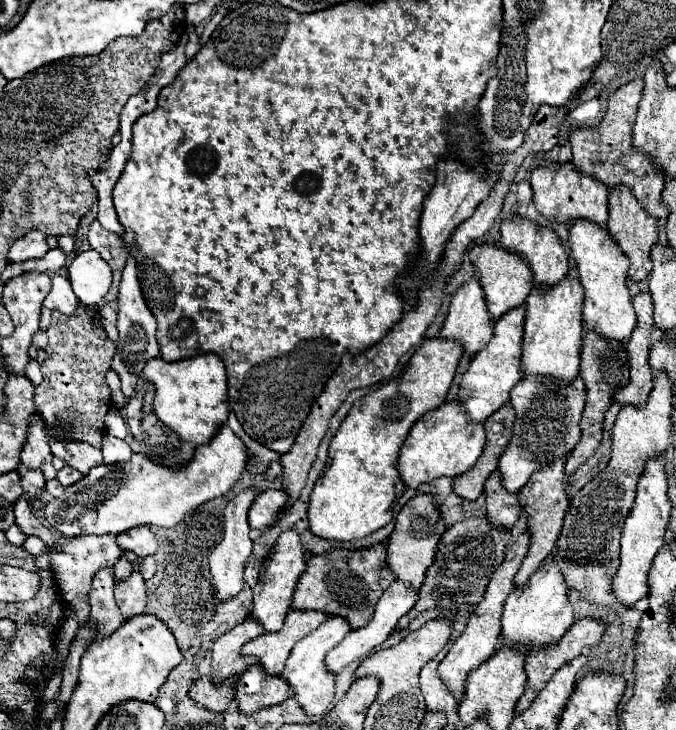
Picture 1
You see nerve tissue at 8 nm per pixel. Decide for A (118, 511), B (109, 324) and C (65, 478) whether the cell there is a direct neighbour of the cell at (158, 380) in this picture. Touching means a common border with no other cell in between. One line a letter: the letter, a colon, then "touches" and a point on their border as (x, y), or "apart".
A: touches (192, 454)
B: apart
C: apart

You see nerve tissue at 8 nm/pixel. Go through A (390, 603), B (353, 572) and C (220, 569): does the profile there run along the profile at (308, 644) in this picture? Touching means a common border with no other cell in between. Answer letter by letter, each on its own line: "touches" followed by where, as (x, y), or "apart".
A: touches (328, 651)
B: touches (343, 618)
C: apart

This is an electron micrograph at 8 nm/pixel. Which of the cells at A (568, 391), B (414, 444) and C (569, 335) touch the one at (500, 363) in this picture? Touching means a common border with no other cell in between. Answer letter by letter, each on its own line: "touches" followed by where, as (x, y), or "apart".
A: touches (512, 388)
B: touches (467, 414)
C: touches (521, 341)

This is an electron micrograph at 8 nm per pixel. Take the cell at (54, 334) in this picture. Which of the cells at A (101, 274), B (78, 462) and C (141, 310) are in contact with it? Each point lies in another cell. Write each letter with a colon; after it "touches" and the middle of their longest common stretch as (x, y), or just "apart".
A: touches (89, 305)
B: touches (64, 438)
C: touches (113, 355)

